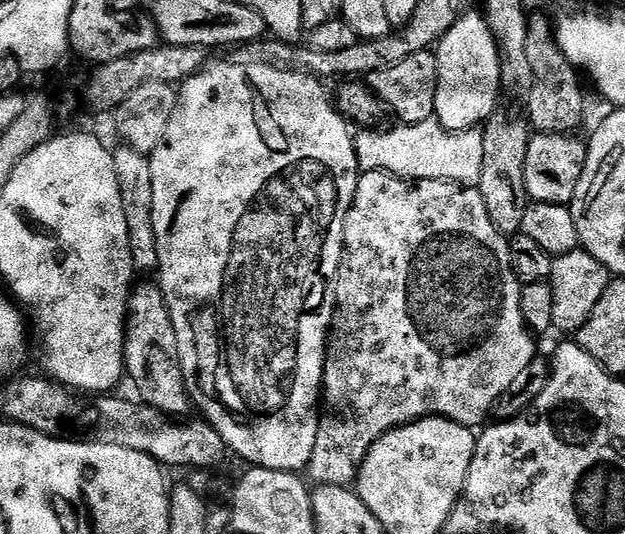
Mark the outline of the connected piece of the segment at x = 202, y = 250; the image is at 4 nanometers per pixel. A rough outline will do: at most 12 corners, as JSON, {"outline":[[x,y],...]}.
{"outline":[[207,61],[149,155],[156,274],[229,453],[316,448],[351,123]]}

